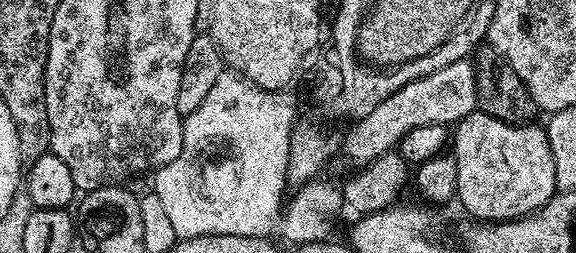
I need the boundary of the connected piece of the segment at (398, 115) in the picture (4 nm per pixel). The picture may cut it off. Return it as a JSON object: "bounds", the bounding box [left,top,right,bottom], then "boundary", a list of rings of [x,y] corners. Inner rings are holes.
{"bounds":[342,59,477,168],"boundary":[[[464,59],[444,65],[434,73],[398,88],[398,92],[386,96],[386,100],[382,100],[374,112],[359,119],[348,135],[343,135],[342,158],[344,154],[345,160],[356,166],[352,168],[363,168],[378,160],[378,156],[393,153],[410,128],[419,128],[422,124],[448,126],[461,122],[466,115],[477,109],[476,78],[475,65],[469,59]]]}

